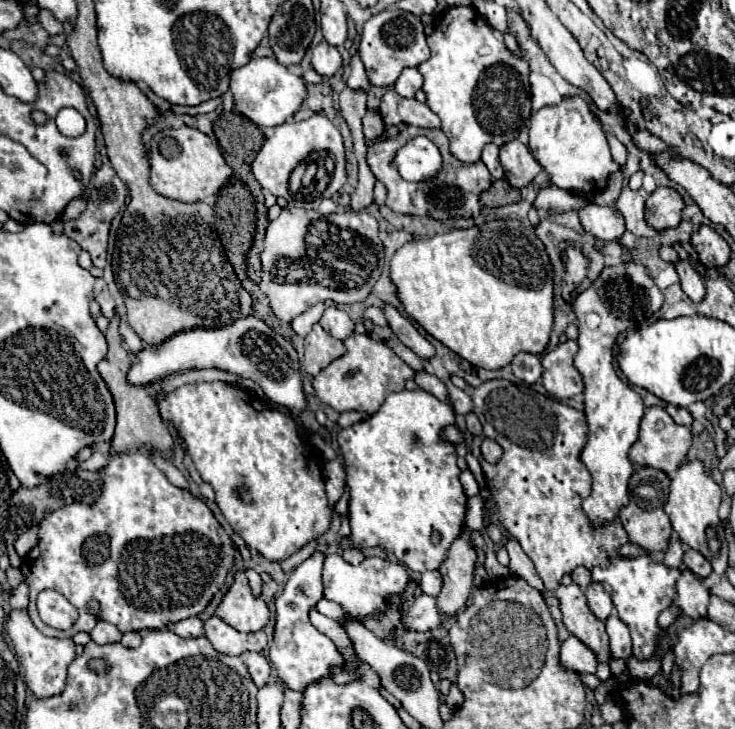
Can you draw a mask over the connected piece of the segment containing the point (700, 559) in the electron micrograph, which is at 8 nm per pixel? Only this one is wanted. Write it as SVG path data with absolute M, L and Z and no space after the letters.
M685 549L683 565L697 577L707 577L711 573L711 563L699 551L693 551L693 549Z

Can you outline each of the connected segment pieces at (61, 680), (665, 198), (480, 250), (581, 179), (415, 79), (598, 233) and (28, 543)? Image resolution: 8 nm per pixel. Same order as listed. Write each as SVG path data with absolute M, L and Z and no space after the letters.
M11 611L7 621L7 631L11 637L11 643L15 647L15 653L19 655L25 683L33 691L37 699L47 699L53 695L59 695L65 689L67 679L67 667L71 659L75 659L75 643L71 639L57 639L57 637L45 637L37 631L37 627L31 623L27 611Z
M657 187L645 203L645 221L649 227L663 231L681 223L683 199L675 189Z
M491 221L481 227L453 229L425 241L403 245L391 259L389 277L409 317L459 357L483 369L501 369L519 351L543 353L553 325L553 269L529 221Z
M565 97L559 105L543 107L531 115L529 151L549 175L553 185L573 193L583 193L587 199L603 191L603 187L607 187L609 175L621 169L621 165L617 165L611 157L601 123L589 111L589 105L579 97Z
M405 69L395 83L395 91L401 97L415 97L415 93L421 89L421 85L423 85L421 73L417 69Z
M589 203L587 207L579 209L579 219L587 233L603 241L615 241L625 231L625 221L615 207L601 207Z
M31 527L27 529L23 535L20 535L14 543L14 548L17 554L23 558L35 545L39 543L39 527Z

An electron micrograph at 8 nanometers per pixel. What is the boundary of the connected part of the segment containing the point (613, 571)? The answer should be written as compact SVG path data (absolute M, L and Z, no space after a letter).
M619 555L611 557L611 565L607 569L591 569L593 579L601 579L613 589L613 605L619 613L619 619L627 623L633 639L633 655L639 661L647 661L655 655L659 639L667 637L667 629L659 627L657 617L661 609L667 609L675 599L675 583L681 577L681 569L665 567L663 563L653 561L649 555L641 555L637 559L625 559Z

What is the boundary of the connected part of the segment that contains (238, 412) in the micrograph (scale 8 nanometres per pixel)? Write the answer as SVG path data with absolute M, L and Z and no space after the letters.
M223 381L187 383L173 391L159 393L155 399L161 417L171 421L187 443L187 453L201 479L211 483L221 513L249 547L257 549L269 561L283 561L309 541L327 533L333 507L325 495L321 461L299 437L297 423L291 415L267 409L261 401L251 401L247 391Z

